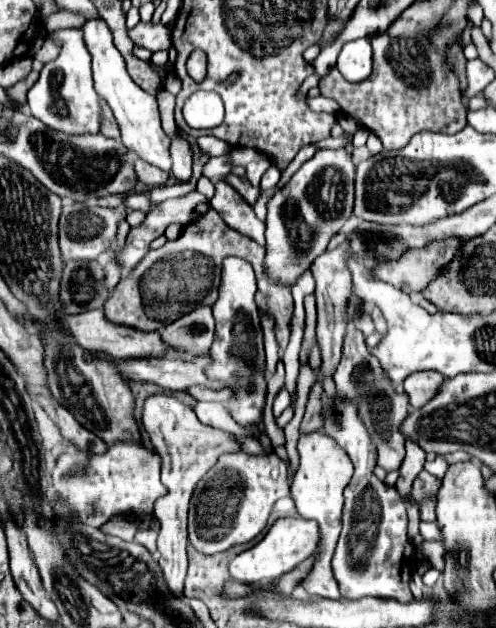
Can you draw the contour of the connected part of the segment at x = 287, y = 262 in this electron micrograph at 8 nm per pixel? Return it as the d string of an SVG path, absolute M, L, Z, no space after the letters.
M321 149L277 191L267 203L267 273L293 285L295 279L311 267L313 259L327 249L329 239L343 227L353 211L353 157L345 149Z

